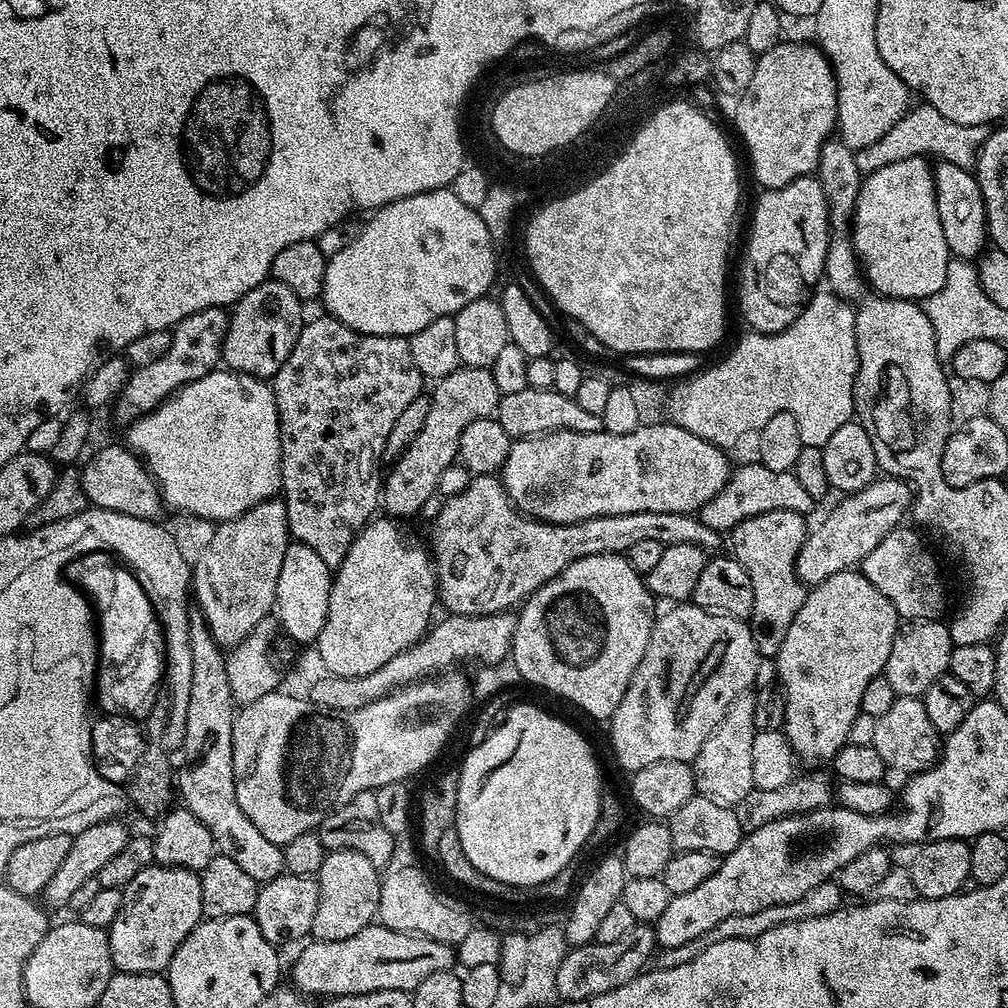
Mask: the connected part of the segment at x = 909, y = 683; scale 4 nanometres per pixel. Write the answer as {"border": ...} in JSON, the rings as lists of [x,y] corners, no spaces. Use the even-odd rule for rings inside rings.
{"border":[[[943,619],[901,623],[894,634],[894,646],[890,646],[890,658],[886,658],[882,674],[886,682],[894,686],[897,696],[923,697],[930,682],[948,672],[953,647],[948,624]]]}

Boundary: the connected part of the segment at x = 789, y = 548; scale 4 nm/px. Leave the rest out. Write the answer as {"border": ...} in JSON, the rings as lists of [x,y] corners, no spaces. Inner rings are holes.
{"border":[[[770,510],[766,514],[754,514],[738,522],[730,530],[731,555],[750,574],[750,586],[754,586],[754,610],[750,617],[752,637],[761,657],[775,658],[782,650],[782,642],[790,631],[794,614],[802,610],[809,589],[798,578],[796,559],[810,531],[805,513],[794,510]]]}

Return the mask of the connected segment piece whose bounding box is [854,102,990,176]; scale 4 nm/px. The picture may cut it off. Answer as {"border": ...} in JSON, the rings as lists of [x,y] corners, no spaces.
{"border":[[[923,102],[911,107],[878,141],[871,146],[859,148],[855,151],[855,162],[861,175],[868,175],[874,170],[884,169],[894,162],[905,161],[914,156],[931,156],[936,154],[940,160],[948,160],[952,165],[973,167],[976,154],[980,151],[982,142],[986,140],[989,127],[984,124],[966,126],[965,123],[951,122],[945,118],[934,106]]]}

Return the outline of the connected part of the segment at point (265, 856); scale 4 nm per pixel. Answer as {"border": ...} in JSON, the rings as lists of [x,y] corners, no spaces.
{"border":[[[196,606],[188,610],[188,637],[190,698],[182,708],[184,765],[181,768],[179,765],[174,776],[179,803],[188,808],[190,814],[206,826],[206,830],[210,830],[210,838],[219,855],[230,858],[258,882],[273,880],[284,872],[284,850],[281,845],[270,842],[270,838],[265,838],[258,831],[258,826],[242,814],[242,806],[238,806],[232,757],[234,722],[238,711],[234,703],[234,680],[230,675],[229,661],[228,664],[224,661],[225,651],[210,634],[206,618]]]}

